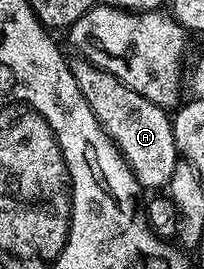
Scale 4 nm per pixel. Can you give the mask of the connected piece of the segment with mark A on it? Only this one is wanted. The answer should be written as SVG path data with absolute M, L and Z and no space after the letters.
M76 60L71 63L71 68L82 96L86 96L86 104L90 104L101 128L108 134L108 139L119 148L120 155L132 169L132 175L141 187L145 191L152 190L148 192L159 191L156 190L159 186L167 187L174 176L178 161L169 111L146 100L146 96L134 92L134 88L126 88L122 80L118 80L110 72L99 70L94 64Z

